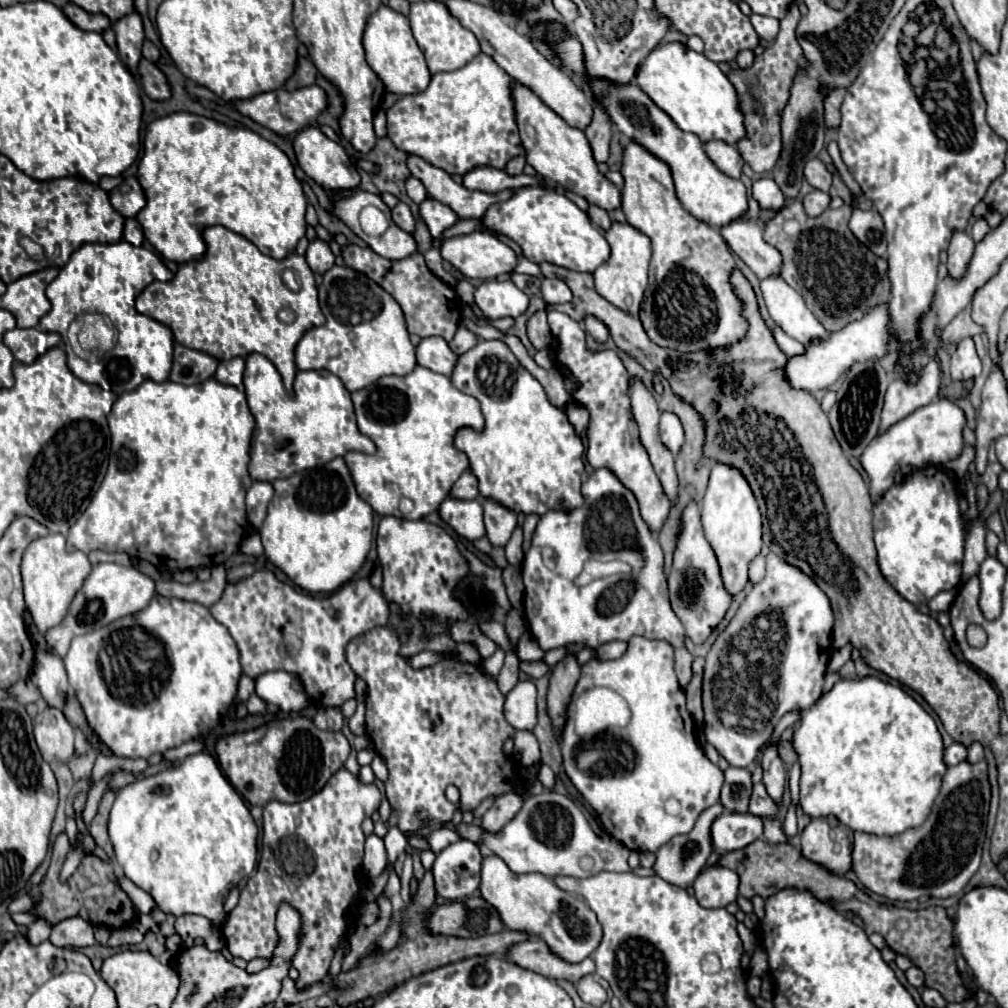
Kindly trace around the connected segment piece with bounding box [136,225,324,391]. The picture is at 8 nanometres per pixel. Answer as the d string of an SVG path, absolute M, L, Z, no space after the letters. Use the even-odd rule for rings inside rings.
M222 225L204 227L202 237L206 243L204 257L182 263L172 281L152 281L136 297L138 313L168 325L178 343L210 353L220 361L262 353L276 365L286 389L292 391L296 375L294 347L310 327L324 323L314 273L306 265L306 259L296 253L290 253L282 261L268 257L246 237ZM284 269L300 273L302 287L298 293L282 283L280 275ZM286 307L296 313L294 323L282 323L278 319L278 311Z

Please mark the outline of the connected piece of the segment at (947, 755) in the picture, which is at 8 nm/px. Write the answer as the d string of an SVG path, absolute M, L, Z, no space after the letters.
M952 743L950 747L944 749L944 761L946 761L946 765L958 765L960 761L966 759L966 755L968 755L968 751L960 743Z

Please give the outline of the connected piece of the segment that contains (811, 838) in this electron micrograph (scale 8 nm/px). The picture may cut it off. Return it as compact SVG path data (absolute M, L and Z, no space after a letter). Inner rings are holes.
M816 817L802 831L802 855L844 875L852 867L852 829L836 817Z

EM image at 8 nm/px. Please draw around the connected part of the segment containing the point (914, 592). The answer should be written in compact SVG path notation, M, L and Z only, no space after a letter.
M928 467L920 471L918 479L906 479L892 485L874 503L874 541L878 549L878 565L888 583L910 603L928 603L936 593L954 589L962 575L964 557L964 527L958 509L956 481L942 467Z

